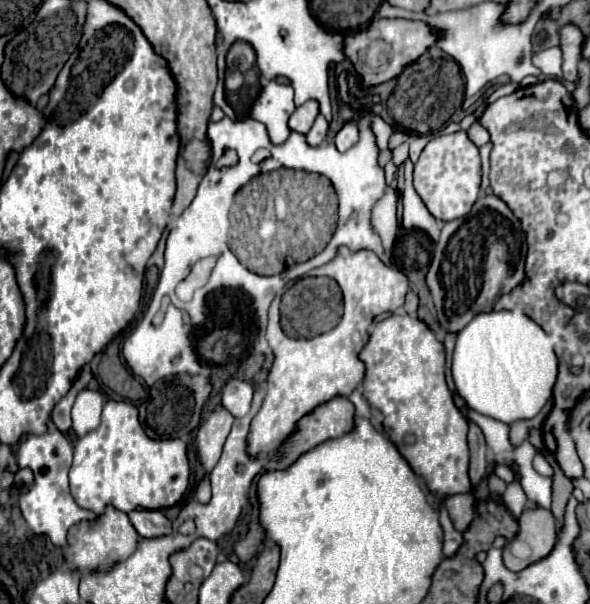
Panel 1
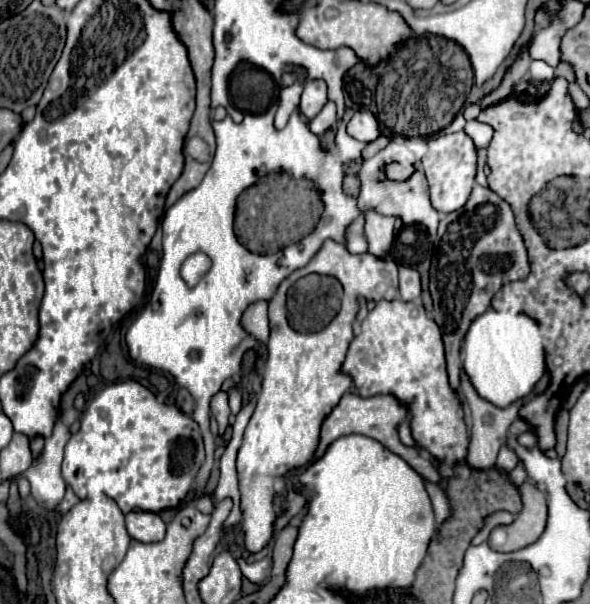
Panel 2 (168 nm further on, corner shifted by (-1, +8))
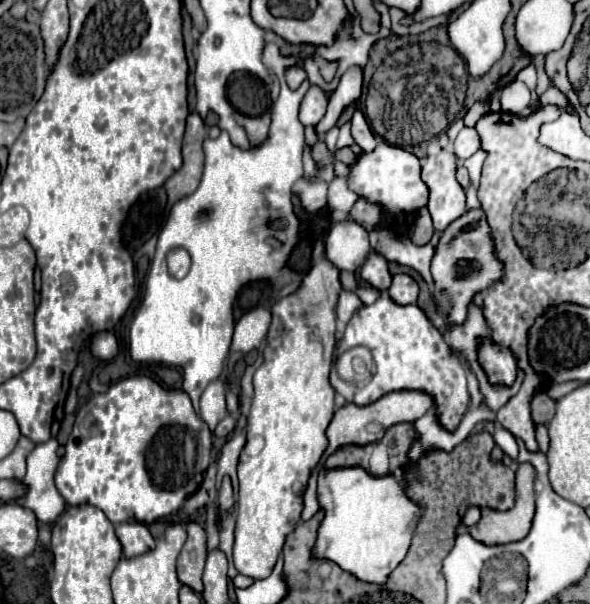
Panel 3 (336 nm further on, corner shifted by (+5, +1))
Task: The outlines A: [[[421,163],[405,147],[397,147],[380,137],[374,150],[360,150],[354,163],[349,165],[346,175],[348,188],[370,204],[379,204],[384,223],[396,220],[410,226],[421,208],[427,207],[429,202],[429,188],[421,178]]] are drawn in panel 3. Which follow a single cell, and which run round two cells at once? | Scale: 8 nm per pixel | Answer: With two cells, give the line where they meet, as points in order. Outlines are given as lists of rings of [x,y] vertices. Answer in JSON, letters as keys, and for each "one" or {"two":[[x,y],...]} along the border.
{"A":"one"}

